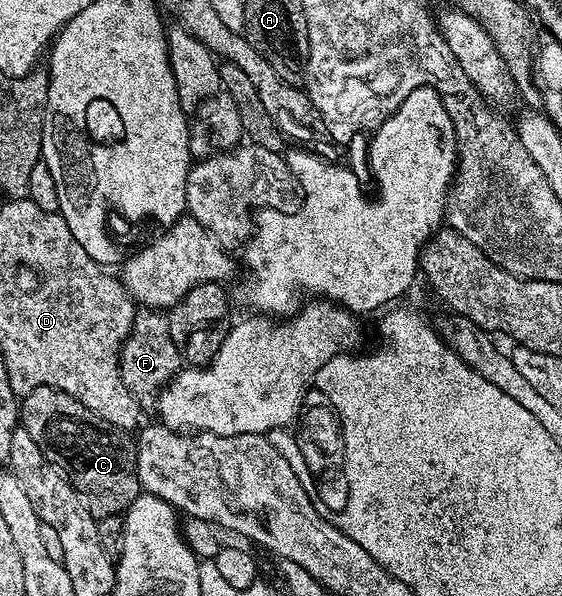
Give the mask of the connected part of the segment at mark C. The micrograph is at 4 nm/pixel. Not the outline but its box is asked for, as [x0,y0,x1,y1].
[20,386,142,520]

